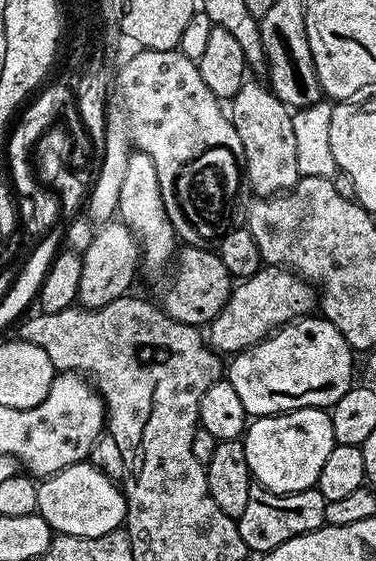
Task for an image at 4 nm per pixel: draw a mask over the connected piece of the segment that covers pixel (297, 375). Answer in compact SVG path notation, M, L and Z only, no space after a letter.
M318 314L303 316L285 324L277 332L270 333L258 344L245 348L233 357L228 364L230 385L240 394L240 402L244 402L247 417L278 416L281 412L295 412L301 408L331 409L355 383L354 356L350 344L332 326L332 322Z

